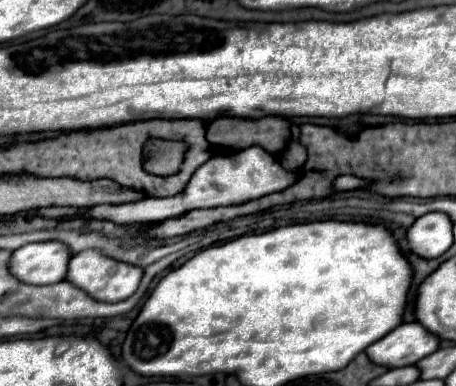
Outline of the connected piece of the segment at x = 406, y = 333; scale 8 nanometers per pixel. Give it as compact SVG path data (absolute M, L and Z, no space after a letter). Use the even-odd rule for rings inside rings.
M408 322L386 334L386 338L380 338L380 342L368 346L366 354L378 364L400 368L416 364L428 354L434 354L438 348L440 338L436 334L426 330L420 322Z

